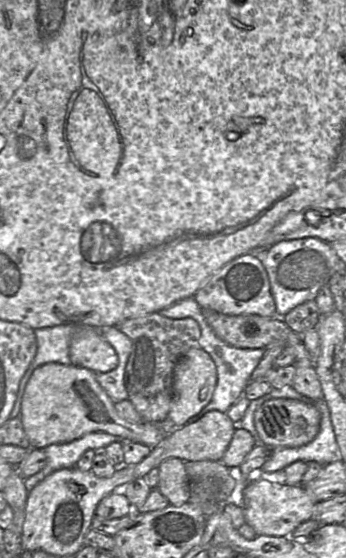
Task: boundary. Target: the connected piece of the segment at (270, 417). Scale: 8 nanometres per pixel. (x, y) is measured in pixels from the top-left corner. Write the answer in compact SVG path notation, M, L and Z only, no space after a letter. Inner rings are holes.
M276 398L265 401L254 413L254 425L261 442L269 448L299 447L311 442L320 430L321 415L312 403Z

